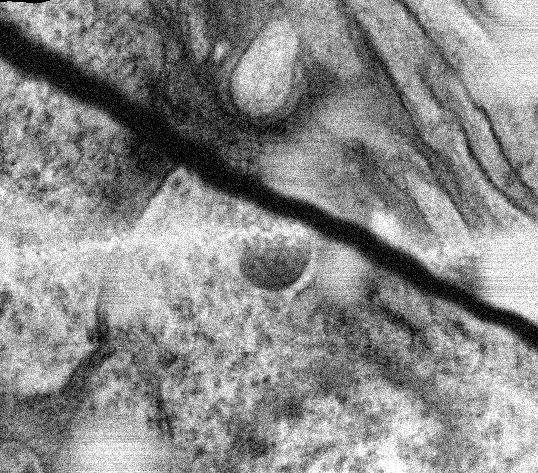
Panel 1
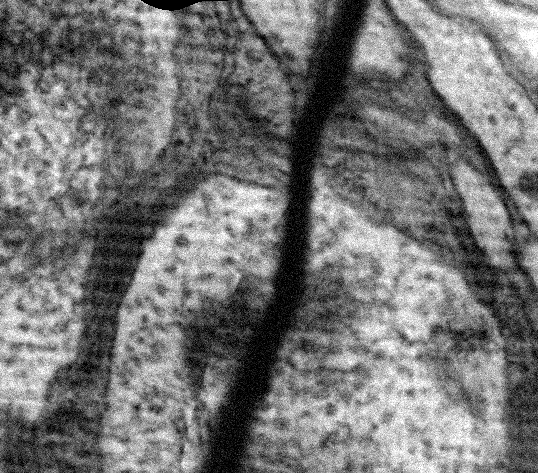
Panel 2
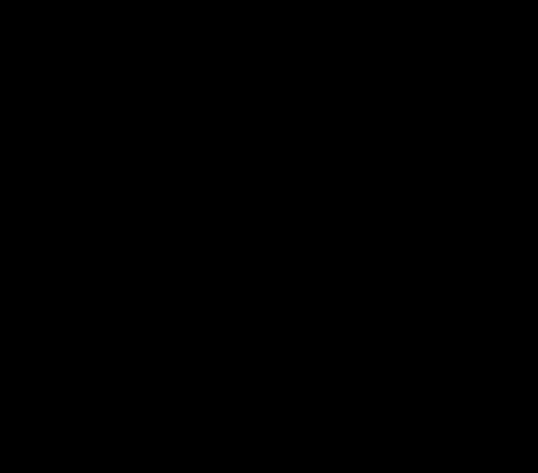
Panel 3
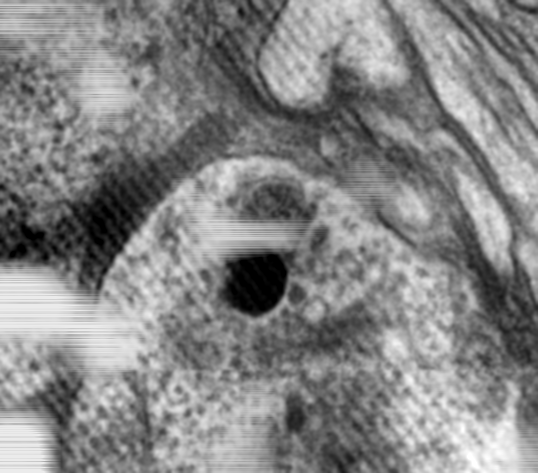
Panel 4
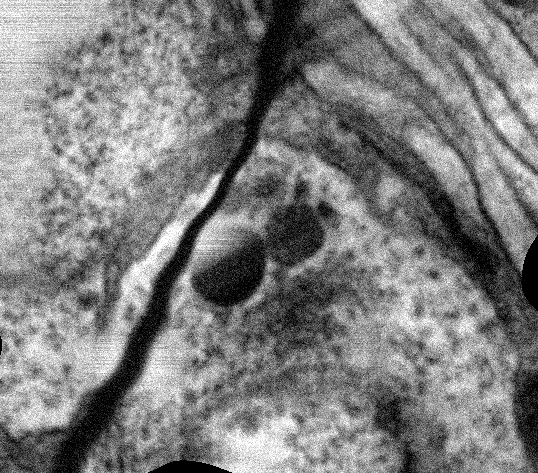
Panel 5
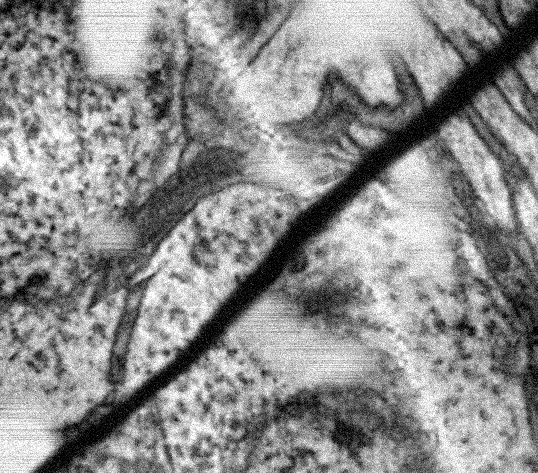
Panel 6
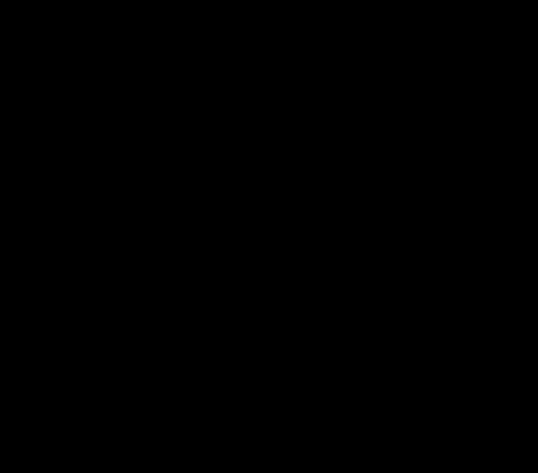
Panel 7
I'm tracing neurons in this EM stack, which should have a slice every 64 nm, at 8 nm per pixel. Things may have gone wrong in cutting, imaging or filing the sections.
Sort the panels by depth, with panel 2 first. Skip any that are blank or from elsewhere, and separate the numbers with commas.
2, 4, 6, 1, 5

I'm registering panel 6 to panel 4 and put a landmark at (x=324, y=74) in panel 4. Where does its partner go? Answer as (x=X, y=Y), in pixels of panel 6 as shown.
(x=322, y=100)

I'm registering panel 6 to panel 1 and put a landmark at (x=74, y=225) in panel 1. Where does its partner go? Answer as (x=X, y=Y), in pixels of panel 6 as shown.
(x=76, y=285)

